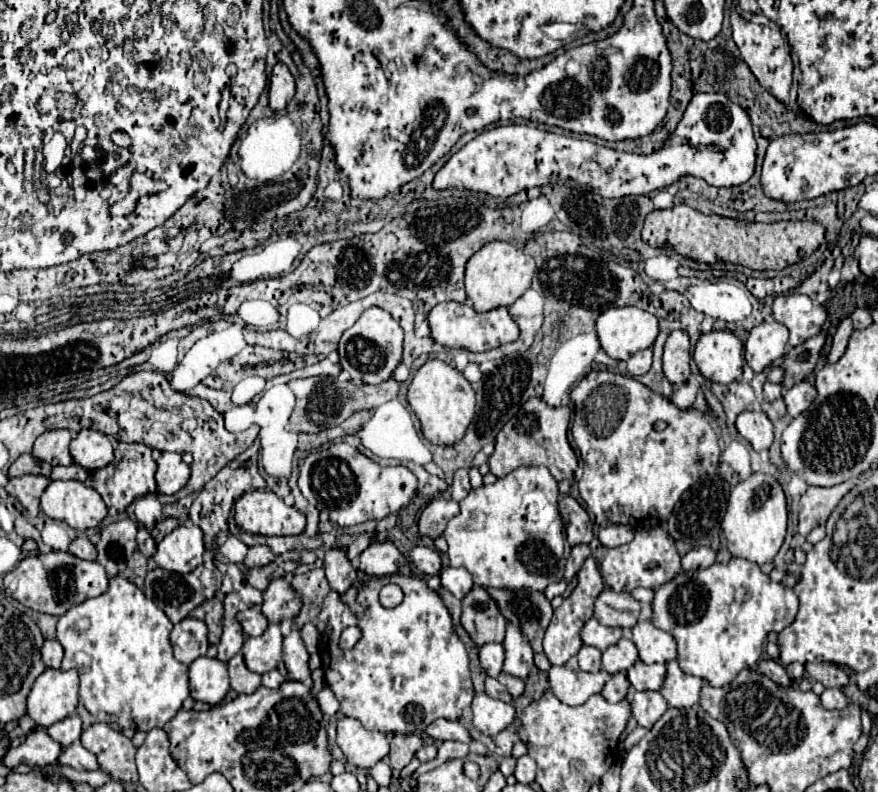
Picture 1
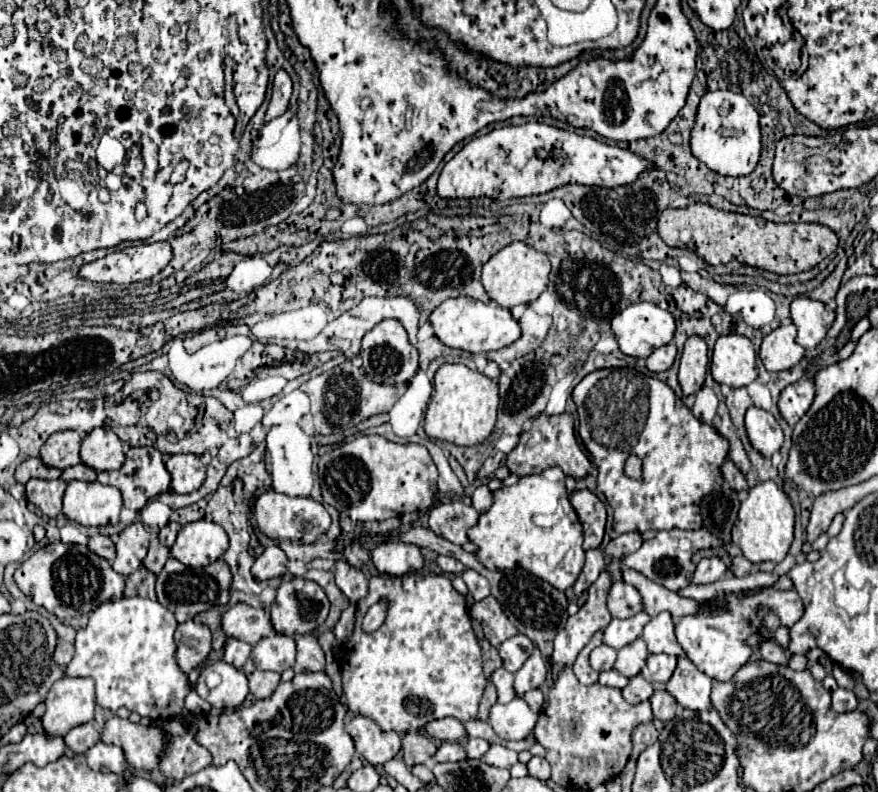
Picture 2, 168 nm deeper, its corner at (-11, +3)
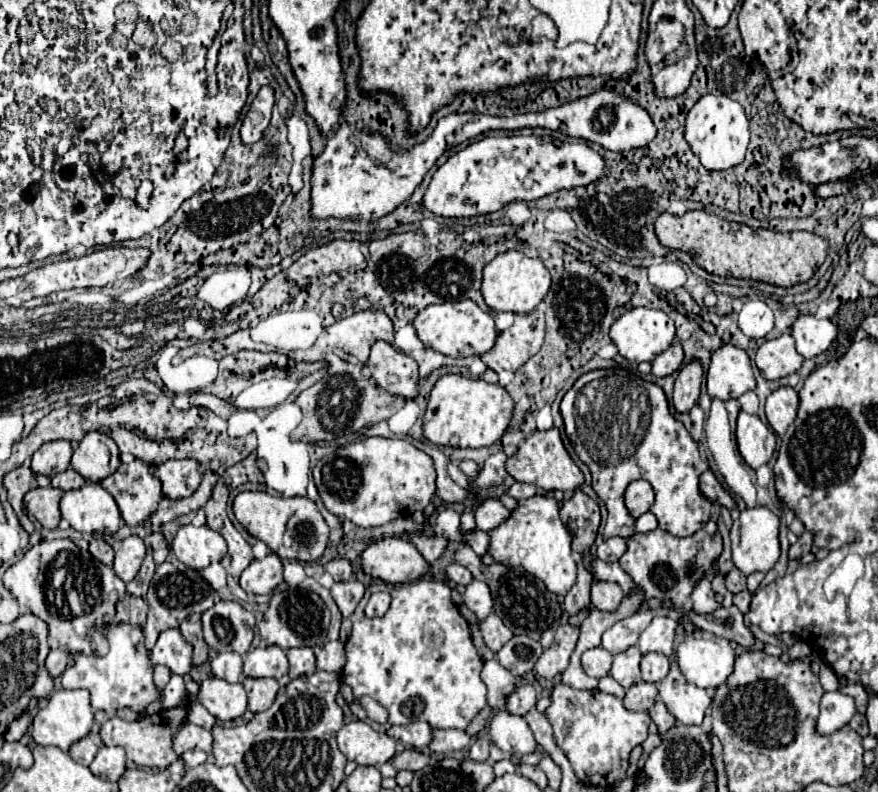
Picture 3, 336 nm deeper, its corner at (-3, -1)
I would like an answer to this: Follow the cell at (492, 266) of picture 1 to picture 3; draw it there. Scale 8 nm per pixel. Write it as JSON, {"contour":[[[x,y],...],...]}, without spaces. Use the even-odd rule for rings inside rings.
{"contour":[[[508,250],[504,254],[498,254],[492,262],[484,266],[484,272],[482,272],[482,296],[484,296],[484,302],[494,312],[506,310],[516,314],[528,314],[546,296],[548,288],[550,288],[550,272],[542,264],[542,260],[528,258],[518,250]]]}

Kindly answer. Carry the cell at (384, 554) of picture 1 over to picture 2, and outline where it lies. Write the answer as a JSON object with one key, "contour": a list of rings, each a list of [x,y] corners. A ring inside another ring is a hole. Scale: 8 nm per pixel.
{"contour":[[[384,542],[372,550],[372,562],[382,574],[404,576],[424,566],[422,550],[404,542]]]}

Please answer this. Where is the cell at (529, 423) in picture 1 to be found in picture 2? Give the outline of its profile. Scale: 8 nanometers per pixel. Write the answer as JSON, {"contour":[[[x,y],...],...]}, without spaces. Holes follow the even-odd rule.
{"contour":[[[540,414],[538,418],[534,418],[532,428],[528,432],[522,432],[518,446],[508,454],[506,466],[510,468],[512,474],[516,476],[530,476],[530,474],[540,474],[550,466],[558,466],[562,468],[562,472],[566,476],[572,476],[576,480],[586,478],[590,474],[590,460],[586,458],[586,454],[580,450],[576,436],[574,436],[574,418],[570,414],[558,414],[558,416],[546,416]]]}

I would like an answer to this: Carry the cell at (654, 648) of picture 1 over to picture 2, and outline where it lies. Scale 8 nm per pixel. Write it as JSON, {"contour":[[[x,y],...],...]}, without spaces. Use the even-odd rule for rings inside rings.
{"contour":[[[660,612],[658,616],[654,616],[644,626],[642,638],[648,644],[648,652],[652,652],[652,654],[660,654],[660,652],[662,654],[674,654],[674,656],[684,654],[682,646],[676,642],[674,622],[672,622],[670,612]]]}

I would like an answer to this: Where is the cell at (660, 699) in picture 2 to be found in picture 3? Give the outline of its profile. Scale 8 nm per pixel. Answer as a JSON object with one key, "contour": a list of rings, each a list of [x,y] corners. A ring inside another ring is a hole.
{"contour":[[[656,700],[656,704],[650,708],[650,718],[652,718],[654,724],[658,726],[658,732],[660,732],[660,734],[664,734],[664,732],[666,732],[668,728],[672,728],[674,722],[676,722],[676,718],[668,712],[668,708],[664,706],[662,700]]]}

